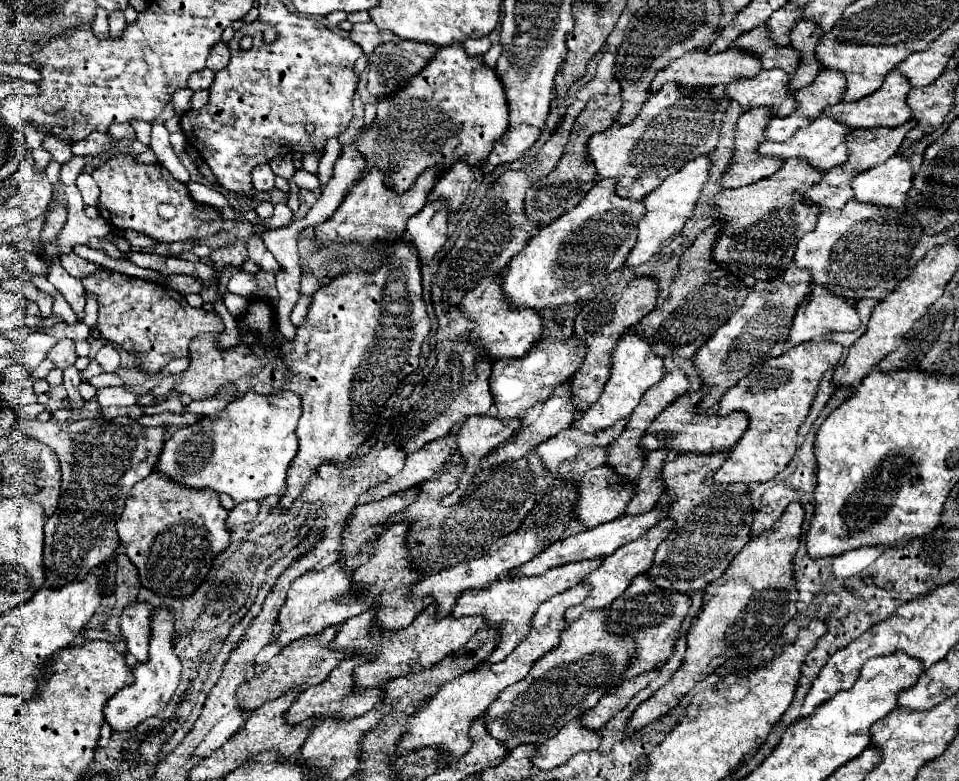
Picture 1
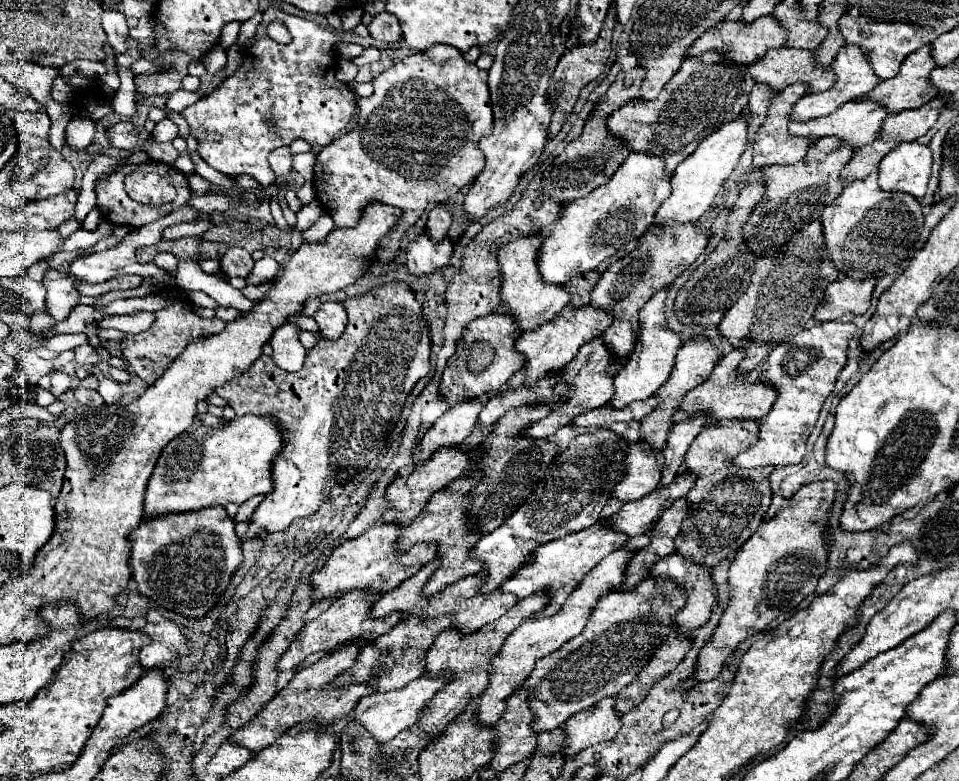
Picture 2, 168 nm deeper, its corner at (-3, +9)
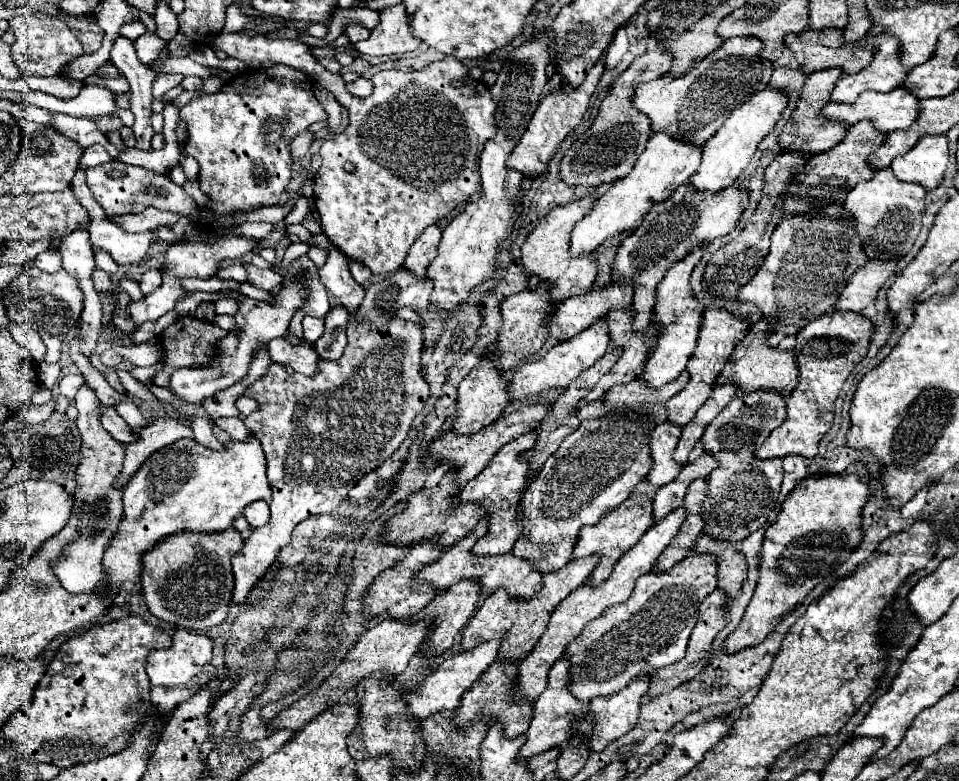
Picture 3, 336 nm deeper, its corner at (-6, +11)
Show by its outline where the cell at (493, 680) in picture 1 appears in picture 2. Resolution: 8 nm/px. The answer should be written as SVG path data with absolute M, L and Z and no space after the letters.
M649 534L631 538L627 542L627 546L609 554L607 558L603 558L603 562L599 562L599 566L595 566L589 574L585 574L585 578L573 588L573 592L567 596L565 604L559 608L557 614L553 614L551 618L543 618L543 620L523 620L519 624L519 628L503 644L503 650L499 654L495 654L495 662L491 662L491 682L489 682L487 690L479 696L479 698L485 698L485 704L479 704L479 726L493 726L499 720L499 716L505 710L505 698L509 698L517 688L521 688L523 680L531 674L533 664L539 658L551 654L553 650L557 650L559 646L563 646L565 642L569 642L571 638L581 634L581 630L587 622L587 614L593 610L595 602L623 582L623 572L625 572L627 560L631 558L631 554L635 550L639 550L647 544L649 544Z

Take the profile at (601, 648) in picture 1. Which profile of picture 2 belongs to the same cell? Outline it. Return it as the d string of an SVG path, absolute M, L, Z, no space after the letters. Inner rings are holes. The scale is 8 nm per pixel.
M645 578L631 590L615 590L603 596L591 610L583 632L559 650L537 660L533 674L523 682L523 688L531 690L527 706L535 708L535 722L531 722L535 732L555 730L571 714L593 706L605 696L615 698L667 640L671 620L683 604L683 588L665 578ZM537 696L549 696L549 702Z

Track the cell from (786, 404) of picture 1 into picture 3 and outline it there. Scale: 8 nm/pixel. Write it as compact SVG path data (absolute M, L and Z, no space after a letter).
M836 310L830 316L824 314L818 320L812 320L798 334L794 352L800 362L800 386L786 400L788 418L770 432L766 442L756 452L758 458L784 458L790 454L800 454L806 458L818 456L818 444L834 422L834 400L838 398L852 368L866 356L872 334L874 324L870 322L870 318L850 310Z

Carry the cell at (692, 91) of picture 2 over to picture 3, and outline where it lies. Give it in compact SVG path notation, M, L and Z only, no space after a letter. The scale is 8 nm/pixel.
M754 36L728 38L712 56L706 56L688 74L674 80L656 78L638 84L634 106L652 120L654 132L662 130L678 140L704 144L738 104L744 104L754 92L768 86L772 62L760 58L758 52L762 52L762 48L764 44Z

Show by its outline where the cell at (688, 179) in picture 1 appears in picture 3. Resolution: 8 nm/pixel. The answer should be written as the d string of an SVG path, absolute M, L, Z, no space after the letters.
M764 88L756 92L746 104L736 108L724 126L706 142L704 156L698 172L690 178L690 184L696 190L712 190L720 192L722 188L734 184L734 180L740 176L740 172L748 166L750 158L754 156L758 144L772 132L776 122L780 120L780 114L788 106L788 90L776 90L776 88Z

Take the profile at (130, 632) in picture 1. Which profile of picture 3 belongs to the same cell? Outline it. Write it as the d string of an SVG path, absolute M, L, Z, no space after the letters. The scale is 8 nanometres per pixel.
M176 630L172 648L148 654L148 678L158 686L182 686L212 660L212 640L192 630Z

